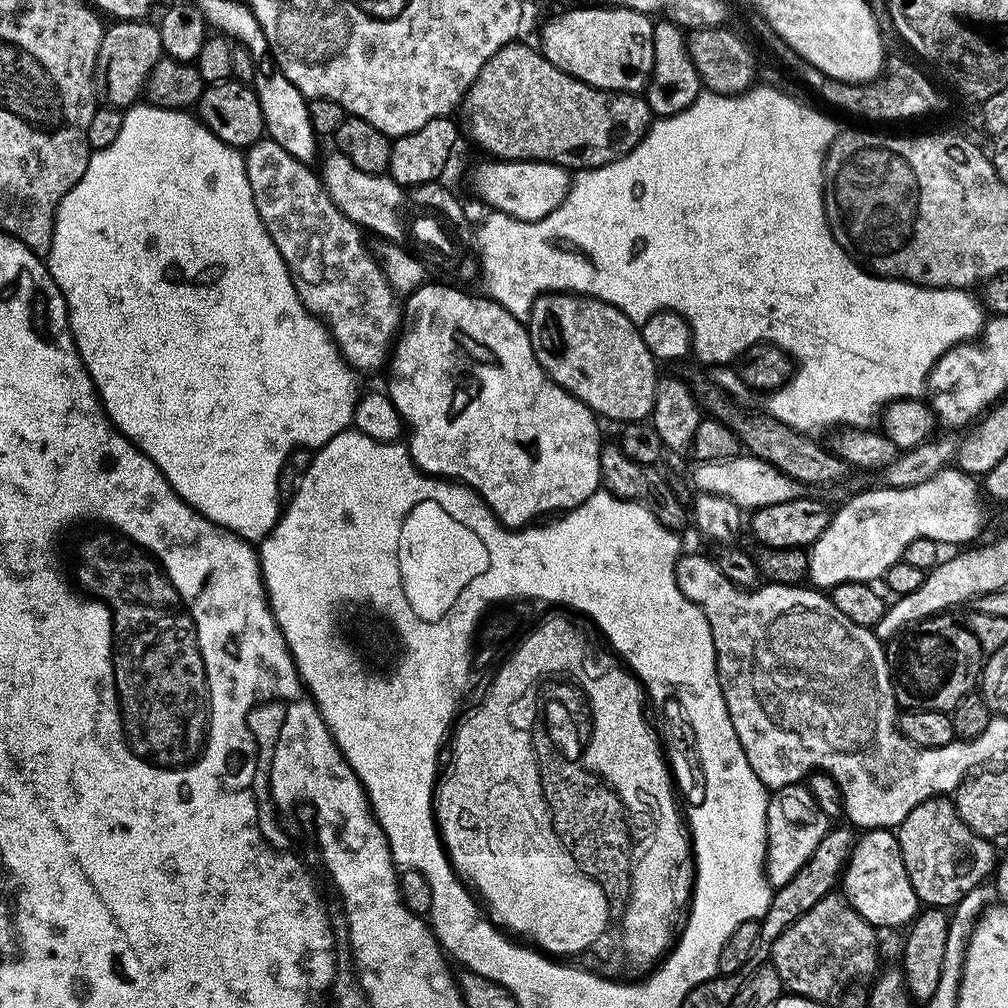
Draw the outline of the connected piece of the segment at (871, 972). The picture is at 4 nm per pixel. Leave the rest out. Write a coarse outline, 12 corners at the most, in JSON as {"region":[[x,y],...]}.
{"region":[[829,894],[770,944],[785,993],[828,1006],[877,975],[877,929]]}

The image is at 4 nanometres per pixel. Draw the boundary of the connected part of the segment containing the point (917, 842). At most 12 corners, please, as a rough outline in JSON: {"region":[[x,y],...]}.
{"region":[[948,796],[895,829],[921,905],[955,909],[998,863]]}

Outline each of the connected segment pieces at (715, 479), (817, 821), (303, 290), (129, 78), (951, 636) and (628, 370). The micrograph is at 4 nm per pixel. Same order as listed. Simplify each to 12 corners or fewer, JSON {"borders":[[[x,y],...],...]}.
{"borders":[[[751,454],[696,460],[697,493],[741,510],[793,500],[802,488]],[[801,783],[769,795],[765,876],[801,869],[832,826]],[[246,149],[254,206],[304,309],[383,369],[397,293],[309,165]],[[143,20],[105,27],[96,90],[127,110],[164,56],[160,29]],[[937,614],[892,637],[897,705],[949,714],[986,659],[967,623]],[[546,292],[526,327],[548,377],[597,417],[651,417],[637,321]]]}

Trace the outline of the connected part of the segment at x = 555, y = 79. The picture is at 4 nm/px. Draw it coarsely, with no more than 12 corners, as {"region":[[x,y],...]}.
{"region":[[502,46],[458,109],[498,160],[600,168],[654,123],[643,95]]}

